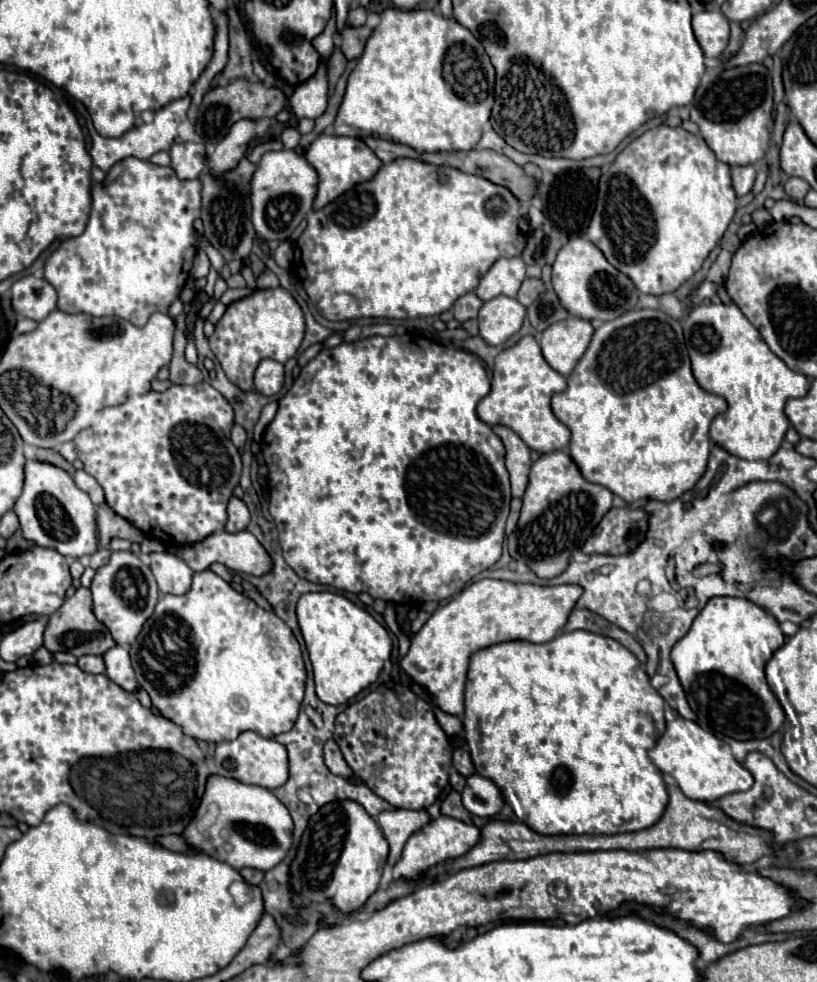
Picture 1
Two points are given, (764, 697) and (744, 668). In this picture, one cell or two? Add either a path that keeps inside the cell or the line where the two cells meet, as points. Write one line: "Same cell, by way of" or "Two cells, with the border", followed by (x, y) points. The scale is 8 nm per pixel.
Same cell, by way of (763, 690)

